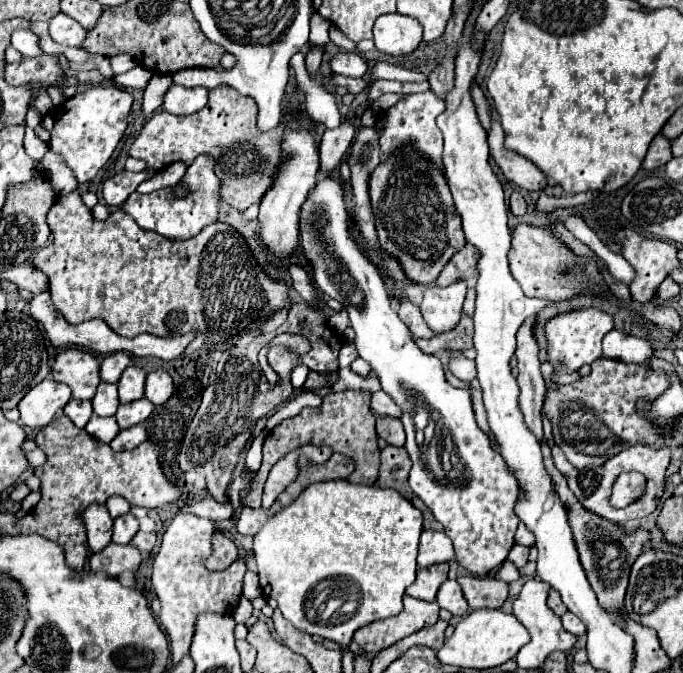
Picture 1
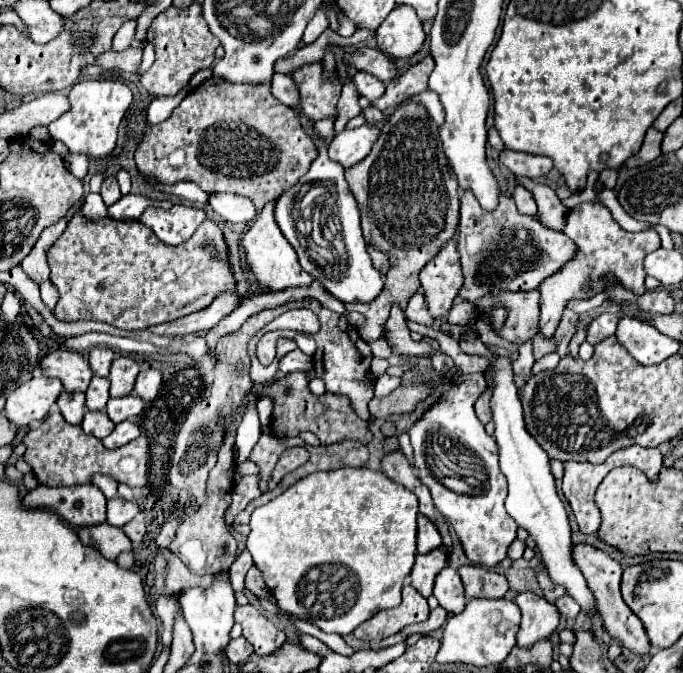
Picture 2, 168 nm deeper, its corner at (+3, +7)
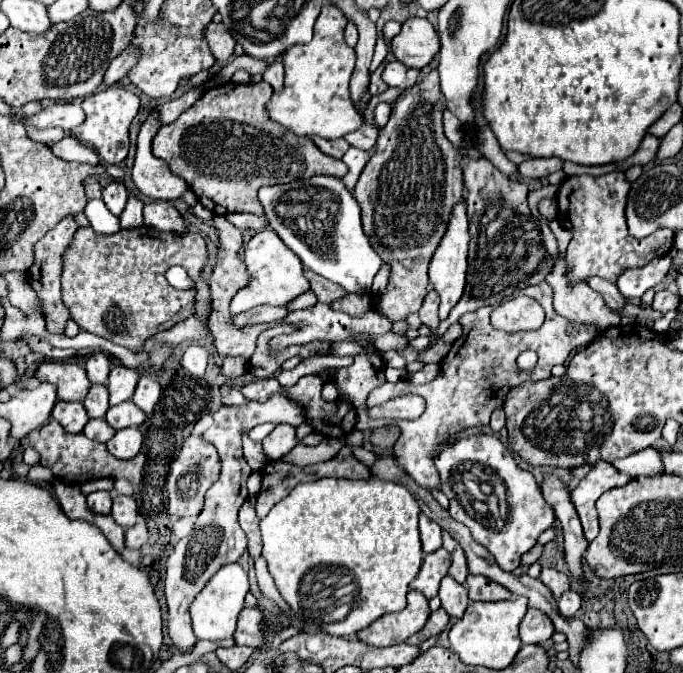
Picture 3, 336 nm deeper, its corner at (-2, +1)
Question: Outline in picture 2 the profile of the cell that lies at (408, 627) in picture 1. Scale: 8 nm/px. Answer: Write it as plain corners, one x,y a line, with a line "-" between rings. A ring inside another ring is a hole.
410,585
402,589
402,603
394,609
384,609
382,613
376,613
370,621
358,625
354,629
354,635
366,643
376,645
384,637
390,637
398,633
402,627
410,623
420,623
428,619
428,601

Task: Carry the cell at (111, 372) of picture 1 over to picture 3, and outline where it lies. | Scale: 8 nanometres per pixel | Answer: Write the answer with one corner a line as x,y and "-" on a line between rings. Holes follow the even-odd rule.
95,351
87,361
85,361
85,371
91,383
105,383
109,375
109,357
103,351

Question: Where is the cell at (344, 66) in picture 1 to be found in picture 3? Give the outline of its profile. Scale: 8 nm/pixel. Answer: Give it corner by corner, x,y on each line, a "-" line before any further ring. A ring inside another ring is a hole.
391,61
391,63
387,63
387,67
383,71
383,81
395,89
409,89
417,83
419,73
421,73
419,69
409,69
399,61

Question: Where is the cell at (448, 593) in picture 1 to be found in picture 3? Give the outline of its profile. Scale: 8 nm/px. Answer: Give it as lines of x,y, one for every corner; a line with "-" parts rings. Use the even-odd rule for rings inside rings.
445,577
441,581
439,587
439,599
441,599
441,607
451,615
451,617
463,617
467,605
469,605
469,597
467,591
461,583
455,583
453,577

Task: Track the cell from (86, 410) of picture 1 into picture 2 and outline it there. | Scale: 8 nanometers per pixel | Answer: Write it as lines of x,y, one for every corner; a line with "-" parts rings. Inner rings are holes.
64,391
58,397
56,403
58,403
58,407
60,407
60,411
62,411
62,415
64,415
64,419
68,423
80,423
82,421
84,411
86,411
84,393
68,393
68,391

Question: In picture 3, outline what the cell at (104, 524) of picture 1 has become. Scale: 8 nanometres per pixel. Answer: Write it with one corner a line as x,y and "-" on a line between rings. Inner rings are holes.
95,491
87,495
87,505
93,513
107,515
111,513
111,493
109,491

